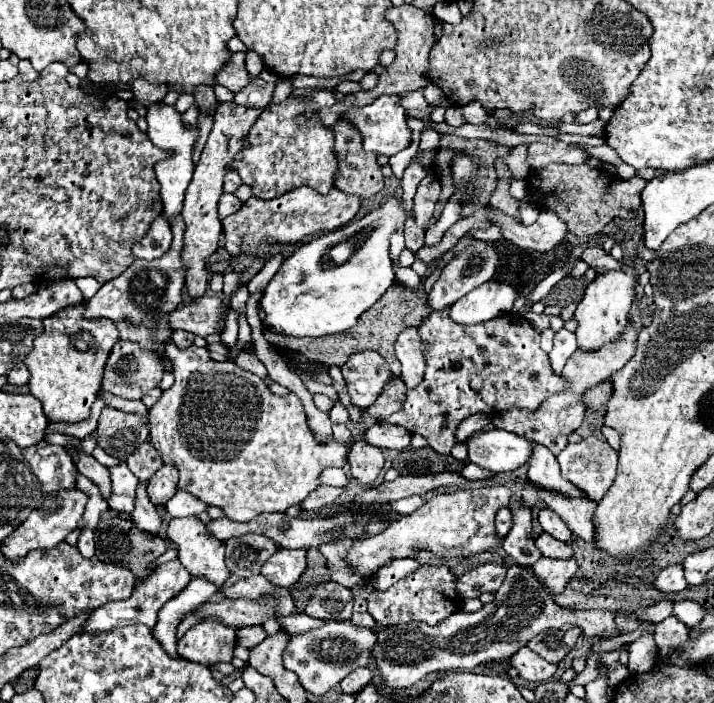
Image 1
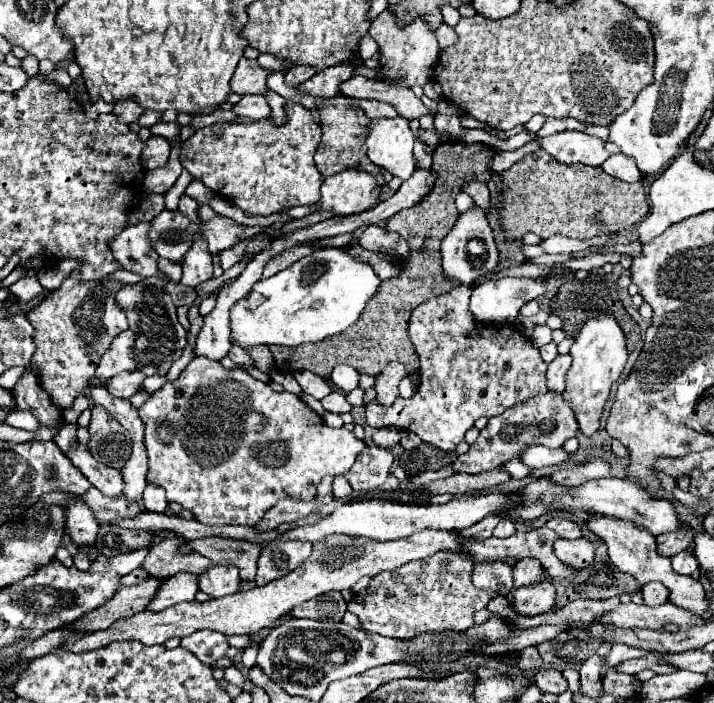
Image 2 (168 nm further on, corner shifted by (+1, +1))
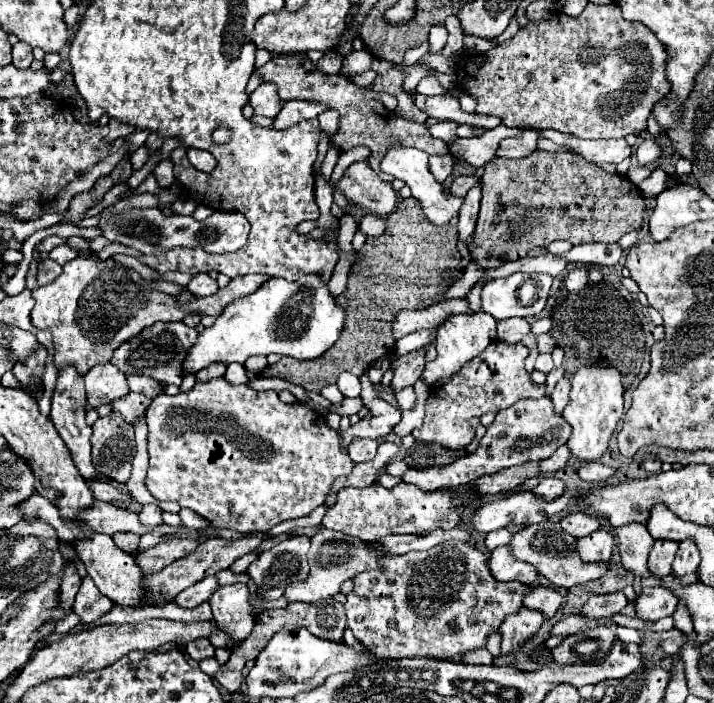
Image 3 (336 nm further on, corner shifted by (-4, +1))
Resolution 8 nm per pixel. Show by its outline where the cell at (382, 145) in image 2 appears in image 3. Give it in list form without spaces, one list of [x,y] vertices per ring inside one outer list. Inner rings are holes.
[[[400,142],[392,144],[388,148],[388,152],[384,154],[382,162],[380,162],[380,170],[386,172],[386,174],[392,174],[396,176],[398,180],[404,180],[406,186],[410,186],[412,190],[412,196],[420,202],[420,206],[424,208],[424,214],[426,218],[432,222],[432,224],[446,224],[450,218],[454,218],[462,206],[462,198],[458,196],[452,196],[452,194],[444,194],[442,192],[442,184],[438,184],[434,180],[434,176],[430,174],[428,170],[428,154],[426,152],[420,152],[418,148],[406,148],[402,146]]]

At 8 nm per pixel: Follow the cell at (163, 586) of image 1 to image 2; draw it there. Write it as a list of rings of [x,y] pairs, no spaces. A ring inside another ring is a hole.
[[[179,572],[159,586],[155,598],[151,600],[151,604],[147,608],[153,612],[161,612],[179,602],[191,602],[191,600],[195,600],[197,590],[199,590],[197,576],[189,574],[189,572]]]

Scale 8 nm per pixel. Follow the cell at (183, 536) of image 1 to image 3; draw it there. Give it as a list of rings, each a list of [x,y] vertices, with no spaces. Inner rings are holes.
[[[230,584],[218,586],[210,598],[210,606],[214,612],[214,620],[218,622],[220,630],[228,632],[234,642],[242,642],[248,638],[254,616],[250,616],[250,592],[246,584]]]

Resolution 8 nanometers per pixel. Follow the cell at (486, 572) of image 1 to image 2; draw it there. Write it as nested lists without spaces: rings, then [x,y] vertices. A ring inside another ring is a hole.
[[[505,562],[475,564],[473,584],[477,584],[477,588],[491,588],[501,596],[507,596],[513,590],[513,570]]]

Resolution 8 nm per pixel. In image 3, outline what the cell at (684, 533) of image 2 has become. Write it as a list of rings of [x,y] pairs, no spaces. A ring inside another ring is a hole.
[[[656,540],[652,552],[650,552],[650,570],[656,576],[670,574],[670,566],[674,562],[674,556],[678,552],[678,542],[670,540]]]

